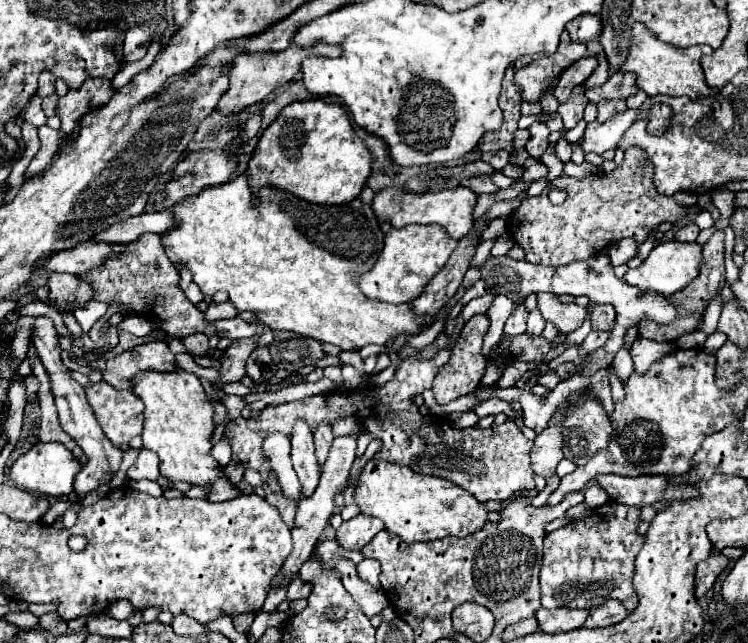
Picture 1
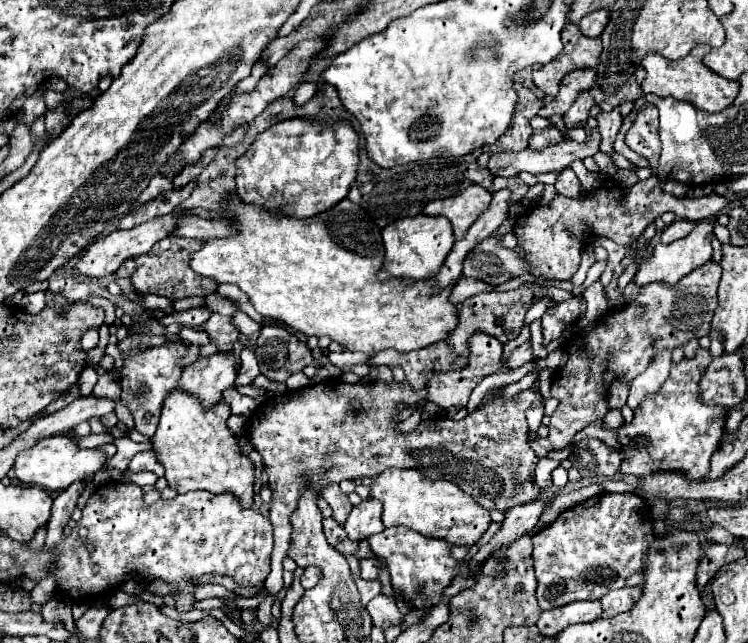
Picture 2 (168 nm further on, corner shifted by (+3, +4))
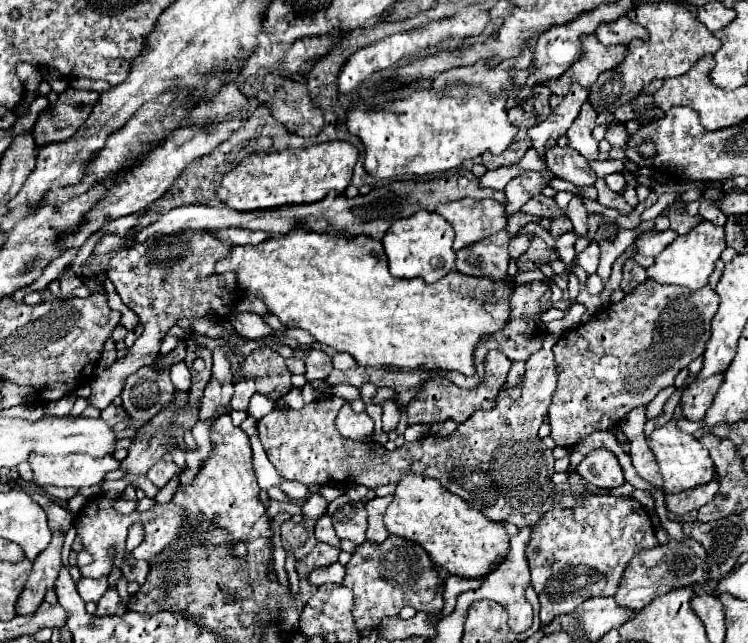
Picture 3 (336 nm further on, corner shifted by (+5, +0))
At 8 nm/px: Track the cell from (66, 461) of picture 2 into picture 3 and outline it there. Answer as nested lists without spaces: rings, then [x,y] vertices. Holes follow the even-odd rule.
[[[31,454],[31,470],[35,474],[35,486],[61,486],[61,488],[83,488],[101,484],[105,474],[119,466],[119,460],[105,456],[95,460],[87,454],[69,454],[69,456],[39,456]]]

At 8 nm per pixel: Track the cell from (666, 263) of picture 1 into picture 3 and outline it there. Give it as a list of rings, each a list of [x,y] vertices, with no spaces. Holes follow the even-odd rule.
[[[701,222],[697,228],[693,228],[689,234],[675,238],[661,254],[657,254],[655,264],[647,268],[647,274],[651,280],[659,284],[677,284],[685,286],[689,290],[699,290],[709,282],[711,272],[715,270],[715,264],[725,248],[725,232],[719,226],[713,226],[711,222]]]

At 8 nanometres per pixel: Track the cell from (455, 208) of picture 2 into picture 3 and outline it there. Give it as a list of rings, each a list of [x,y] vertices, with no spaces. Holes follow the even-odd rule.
[[[455,200],[441,204],[437,210],[455,230],[453,250],[467,248],[491,234],[505,230],[507,218],[505,208],[497,200]]]

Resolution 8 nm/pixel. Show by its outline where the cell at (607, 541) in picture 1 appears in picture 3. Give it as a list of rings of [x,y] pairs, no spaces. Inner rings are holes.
[[[585,494],[577,506],[553,506],[533,526],[525,556],[531,570],[531,586],[539,596],[543,624],[555,616],[573,612],[593,596],[613,596],[629,560],[647,548],[655,548],[655,528],[637,500],[611,494]]]

